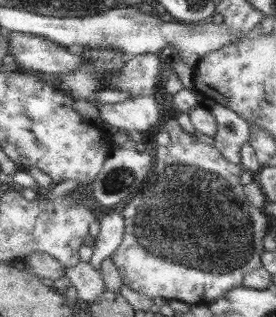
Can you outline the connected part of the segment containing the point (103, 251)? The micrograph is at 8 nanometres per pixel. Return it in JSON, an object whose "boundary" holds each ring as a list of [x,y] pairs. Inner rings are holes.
{"boundary":[[[110,211],[100,221],[100,231],[94,240],[91,264],[100,269],[102,261],[112,258],[114,251],[122,245],[126,237],[126,218],[124,214]]]}

